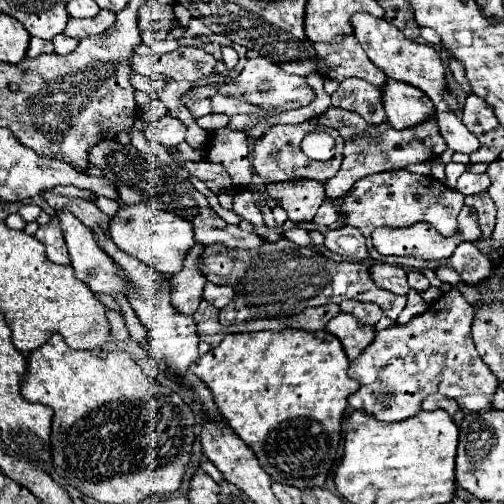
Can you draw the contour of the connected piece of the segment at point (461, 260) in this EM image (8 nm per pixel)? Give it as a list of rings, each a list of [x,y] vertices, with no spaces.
[[[473,241],[459,243],[451,255],[451,269],[455,269],[465,285],[481,285],[493,271],[493,263],[477,249]]]

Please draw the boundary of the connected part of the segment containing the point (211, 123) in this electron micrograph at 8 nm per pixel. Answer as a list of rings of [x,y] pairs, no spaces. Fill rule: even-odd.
[[[210,113],[195,121],[204,130],[214,131],[215,129],[226,126],[230,121],[230,118],[225,114]]]

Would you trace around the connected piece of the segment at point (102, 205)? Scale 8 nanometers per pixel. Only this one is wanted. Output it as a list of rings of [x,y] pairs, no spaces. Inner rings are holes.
[[[103,196],[97,197],[95,204],[103,213],[111,217],[113,217],[120,208],[118,202]]]

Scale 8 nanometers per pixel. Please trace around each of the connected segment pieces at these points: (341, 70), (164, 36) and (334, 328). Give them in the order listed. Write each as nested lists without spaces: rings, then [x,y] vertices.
[[[355,35],[347,37],[343,43],[315,43],[313,47],[319,55],[319,71],[323,77],[337,81],[359,77],[377,87],[387,83],[385,73],[369,61]]]
[[[147,1],[139,9],[139,29],[141,39],[155,53],[171,53],[181,47],[179,37],[173,35],[177,29],[187,29],[191,15],[181,5],[161,5],[157,1]]]
[[[339,313],[327,323],[325,329],[343,343],[343,349],[349,355],[349,359],[359,357],[377,335],[377,329],[373,325],[363,325],[351,313]]]

